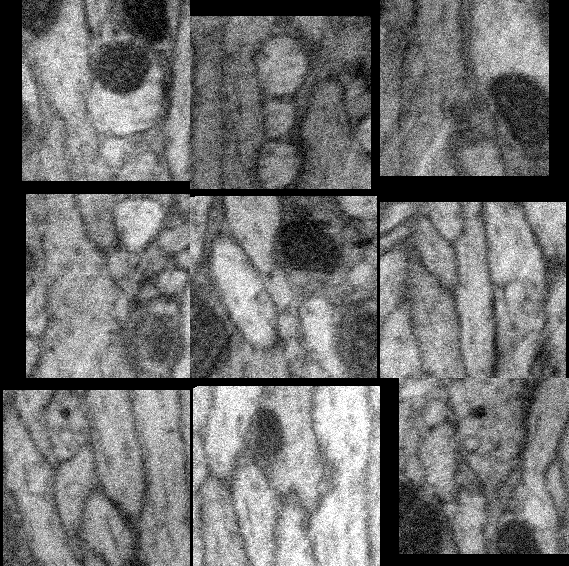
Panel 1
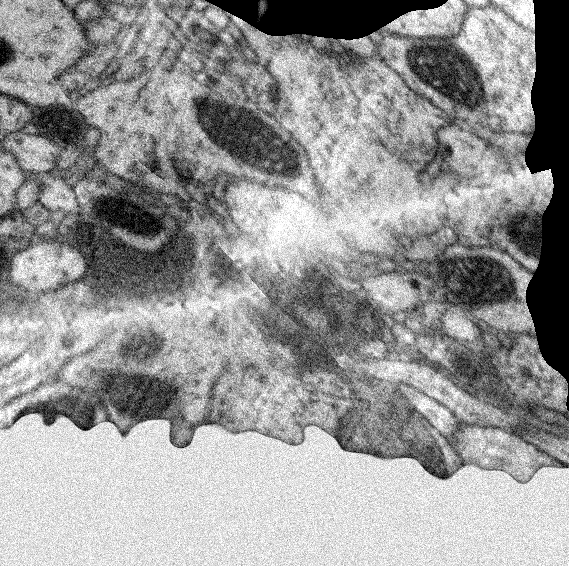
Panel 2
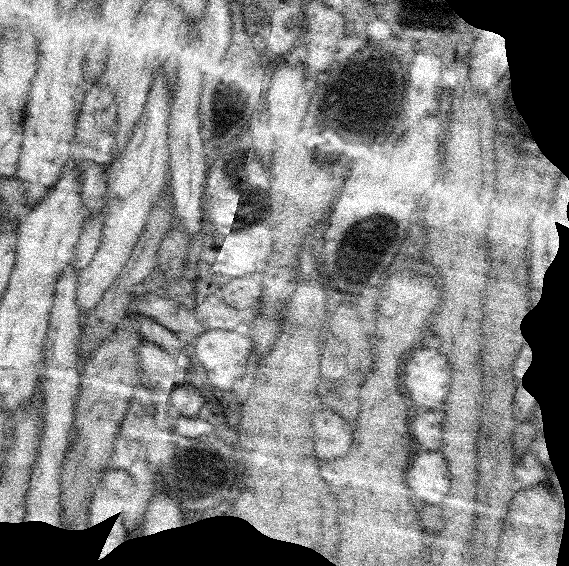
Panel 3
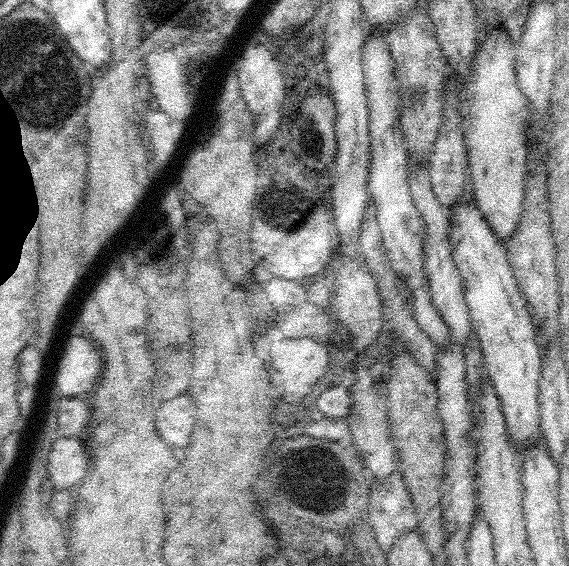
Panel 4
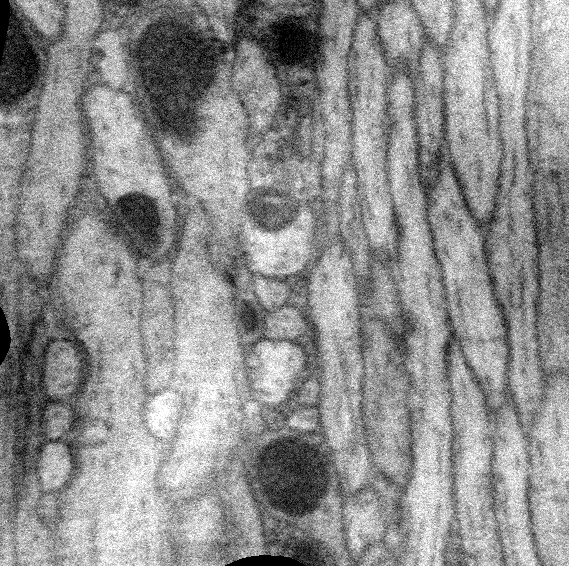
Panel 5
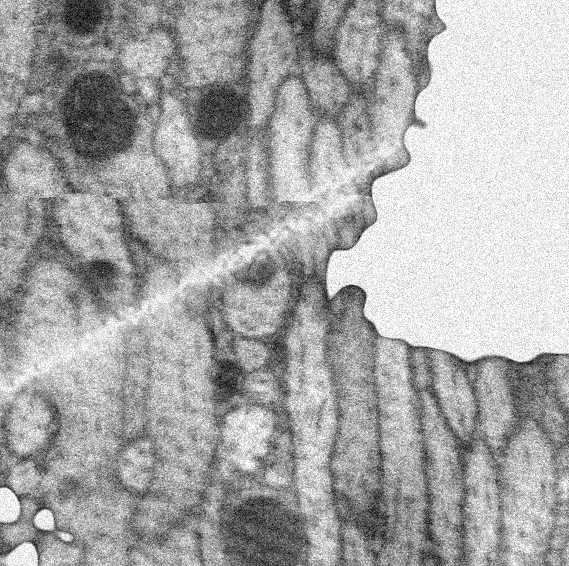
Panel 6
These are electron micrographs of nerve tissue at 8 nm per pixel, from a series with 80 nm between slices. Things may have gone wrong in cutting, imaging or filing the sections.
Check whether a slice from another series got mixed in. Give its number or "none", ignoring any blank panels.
2

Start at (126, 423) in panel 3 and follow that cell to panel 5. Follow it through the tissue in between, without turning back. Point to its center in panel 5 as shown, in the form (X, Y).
(364, 517)

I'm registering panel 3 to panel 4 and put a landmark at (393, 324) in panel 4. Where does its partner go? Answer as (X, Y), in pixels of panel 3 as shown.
(144, 275)

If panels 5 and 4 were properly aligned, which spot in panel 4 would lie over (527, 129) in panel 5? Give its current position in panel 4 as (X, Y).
(550, 131)

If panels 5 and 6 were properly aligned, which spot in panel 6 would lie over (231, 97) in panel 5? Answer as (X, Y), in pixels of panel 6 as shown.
(156, 167)

